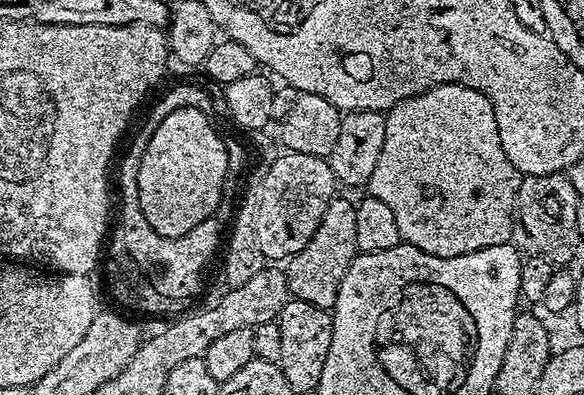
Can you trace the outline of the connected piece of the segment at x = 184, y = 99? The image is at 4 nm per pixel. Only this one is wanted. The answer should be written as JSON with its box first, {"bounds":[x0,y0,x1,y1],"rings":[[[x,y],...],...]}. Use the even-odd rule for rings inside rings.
{"bounds":[118,84,222,297],"rings":[[[176,84],[169,92],[162,93],[153,102],[153,113],[145,114],[140,129],[136,133],[134,133],[135,131],[131,133],[132,141],[129,142],[124,157],[122,157],[122,152],[118,160],[118,168],[120,164],[120,213],[118,213],[118,219],[124,223],[124,240],[128,240],[128,248],[132,248],[132,256],[136,256],[136,260],[140,260],[140,264],[144,264],[144,272],[148,272],[148,276],[152,276],[152,280],[156,280],[156,288],[160,288],[160,292],[168,292],[168,296],[188,296],[188,292],[193,292],[199,297],[204,284],[204,271],[207,270],[208,263],[215,256],[217,259],[222,248],[222,233],[216,229],[216,218],[202,221],[186,236],[166,238],[154,231],[146,222],[140,209],[138,182],[136,181],[140,159],[154,134],[157,119],[166,114],[174,114],[174,110],[179,108],[197,108],[206,113],[213,111],[211,98],[196,84]]]}

